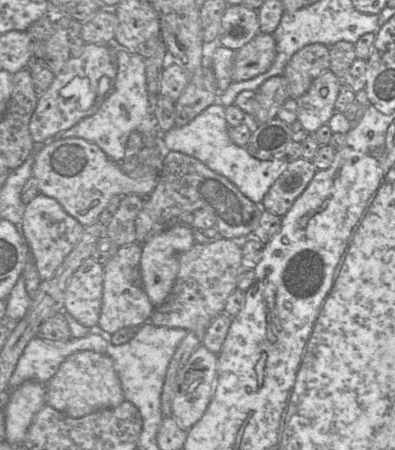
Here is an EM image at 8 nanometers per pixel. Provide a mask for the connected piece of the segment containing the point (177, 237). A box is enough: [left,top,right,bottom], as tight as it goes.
[140,225,196,306]

